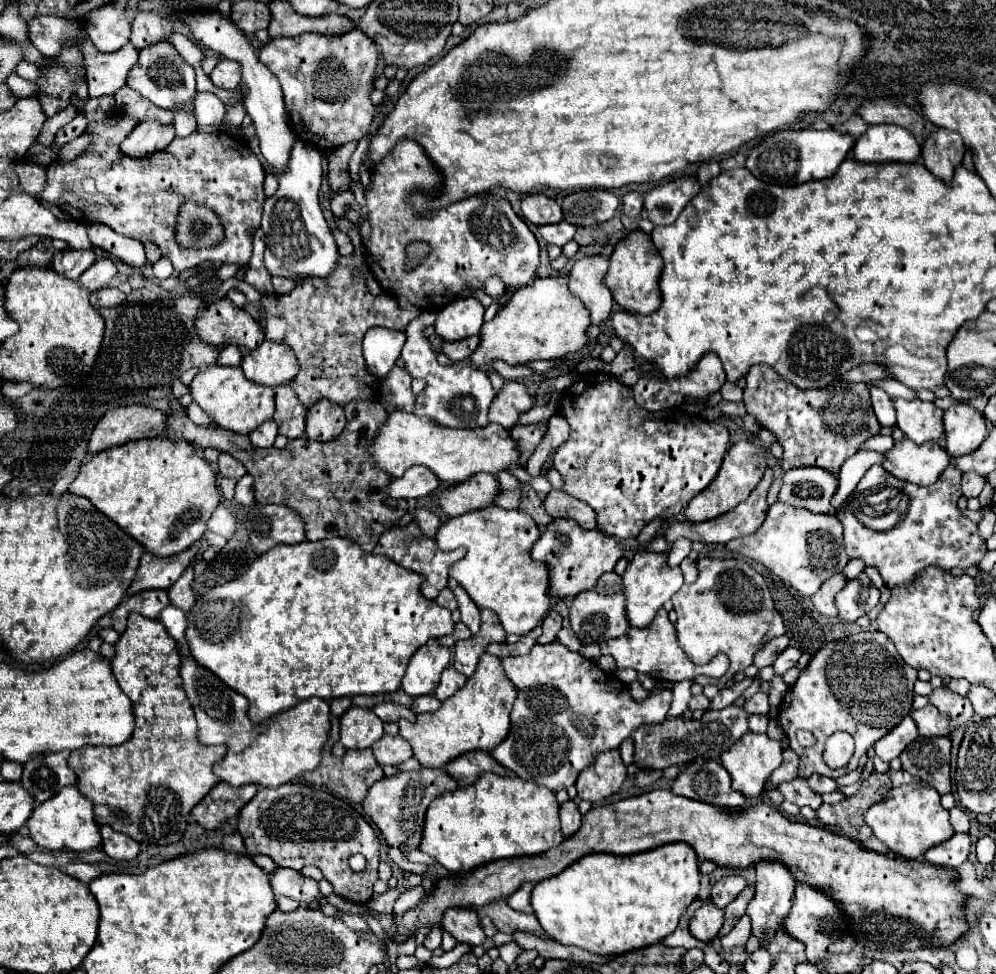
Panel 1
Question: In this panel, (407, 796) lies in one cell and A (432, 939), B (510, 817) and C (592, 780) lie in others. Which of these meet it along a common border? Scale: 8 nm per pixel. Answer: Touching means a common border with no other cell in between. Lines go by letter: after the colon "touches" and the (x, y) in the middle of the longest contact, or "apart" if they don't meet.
A: apart
B: touches (427, 809)
C: apart

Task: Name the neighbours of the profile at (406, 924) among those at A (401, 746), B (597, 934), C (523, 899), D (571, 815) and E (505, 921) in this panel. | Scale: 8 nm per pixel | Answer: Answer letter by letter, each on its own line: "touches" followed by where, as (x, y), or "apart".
A: apart
B: touches (623, 855)
C: touches (519, 887)
D: touches (578, 830)
E: touches (489, 902)

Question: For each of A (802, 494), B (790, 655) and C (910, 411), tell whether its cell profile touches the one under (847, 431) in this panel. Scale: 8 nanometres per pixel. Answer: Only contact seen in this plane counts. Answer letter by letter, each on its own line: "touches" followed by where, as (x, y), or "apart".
A: touches (812, 466)
B: apart
C: apart

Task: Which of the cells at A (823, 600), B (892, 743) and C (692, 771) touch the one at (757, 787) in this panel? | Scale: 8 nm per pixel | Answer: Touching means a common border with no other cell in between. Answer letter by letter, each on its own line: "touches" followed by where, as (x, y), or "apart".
A: apart
B: apart
C: touches (730, 782)

